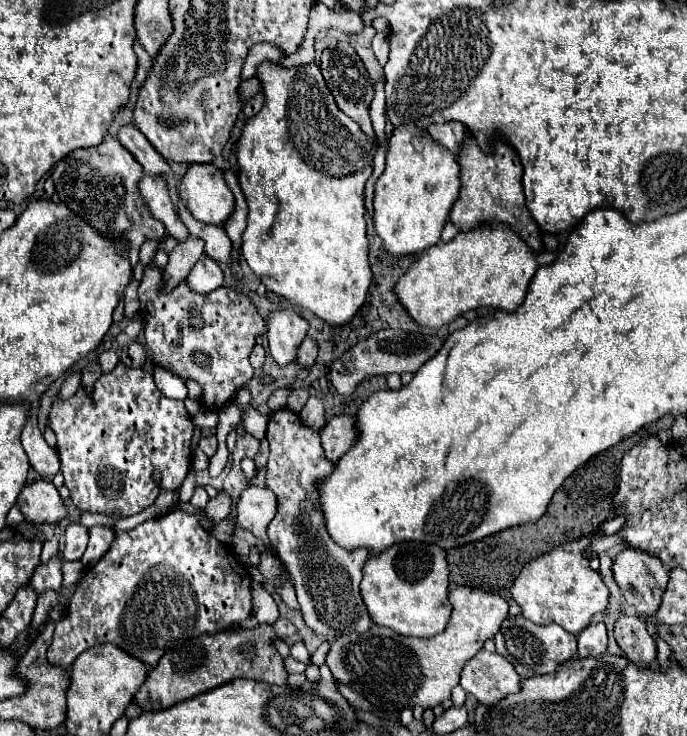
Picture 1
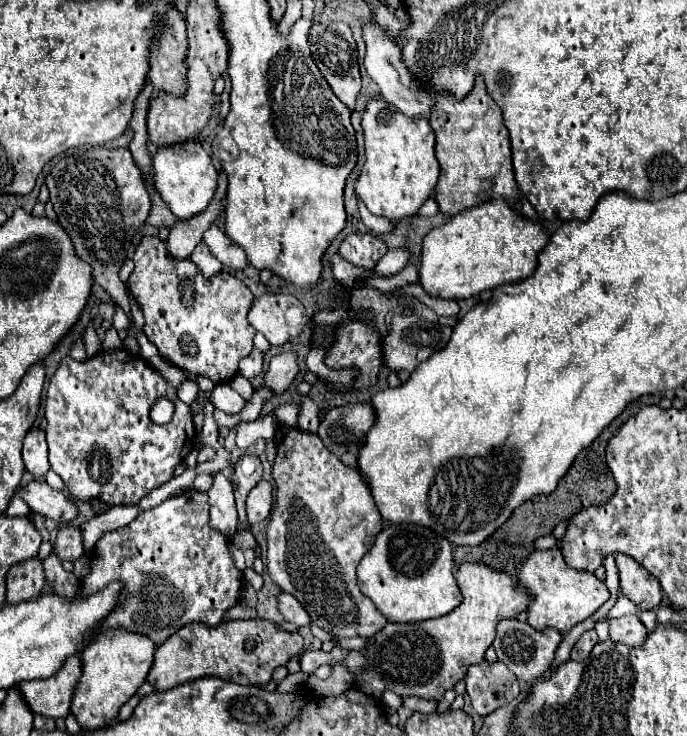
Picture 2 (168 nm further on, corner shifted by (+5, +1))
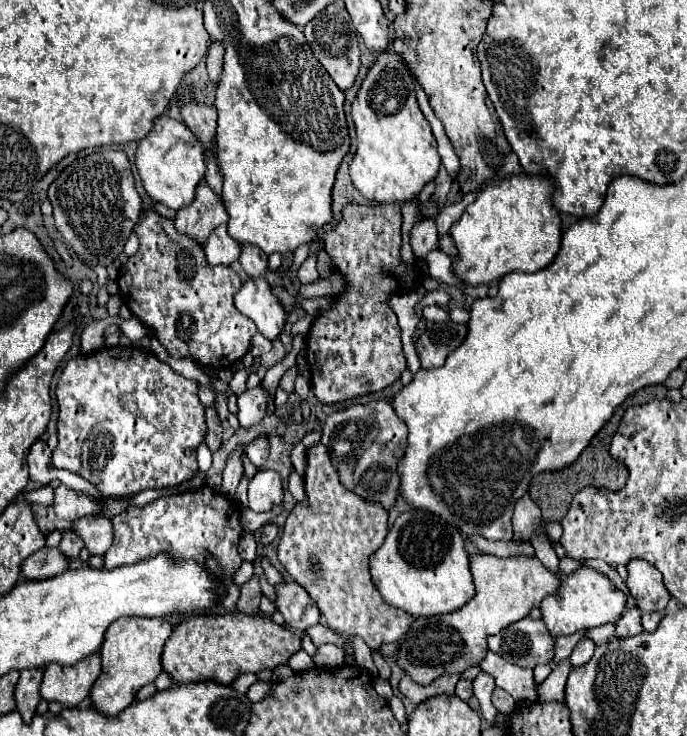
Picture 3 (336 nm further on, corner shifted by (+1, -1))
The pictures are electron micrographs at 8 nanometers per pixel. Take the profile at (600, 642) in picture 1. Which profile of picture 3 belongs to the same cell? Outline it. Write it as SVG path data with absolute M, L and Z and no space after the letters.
M582 638L582 640L576 644L576 648L574 648L572 656L570 656L570 662L572 662L572 666L582 666L582 664L586 664L586 662L592 658L592 654L594 654L594 648L596 648L596 644L594 644L592 640L588 640L588 638Z

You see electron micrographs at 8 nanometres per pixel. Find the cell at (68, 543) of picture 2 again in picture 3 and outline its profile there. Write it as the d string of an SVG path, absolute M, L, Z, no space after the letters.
M94 514L94 516L86 516L80 518L76 522L76 532L82 536L88 552L94 554L104 554L110 546L112 546L112 522L106 516Z

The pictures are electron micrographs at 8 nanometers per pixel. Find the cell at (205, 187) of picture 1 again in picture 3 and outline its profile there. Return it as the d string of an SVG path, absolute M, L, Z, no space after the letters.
M160 114L154 120L154 126L146 134L146 138L138 142L136 168L148 196L154 202L180 210L194 200L194 190L206 172L206 158L204 158L202 144L194 138L194 134L182 122L166 114Z

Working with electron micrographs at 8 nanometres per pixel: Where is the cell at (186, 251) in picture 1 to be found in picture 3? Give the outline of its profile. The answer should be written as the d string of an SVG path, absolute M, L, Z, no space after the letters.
M202 180L198 184L194 202L190 206L184 206L184 210L176 212L174 224L178 226L180 232L188 234L190 238L202 244L210 236L210 232L218 224L224 224L226 220L228 220L228 214L222 204L222 198L216 196Z

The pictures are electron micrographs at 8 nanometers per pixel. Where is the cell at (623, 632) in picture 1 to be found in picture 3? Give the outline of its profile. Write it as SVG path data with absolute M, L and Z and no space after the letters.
M632 608L632 610L626 610L620 620L616 622L616 636L618 638L628 638L628 636L636 636L642 632L642 624L640 624L640 610L638 608Z

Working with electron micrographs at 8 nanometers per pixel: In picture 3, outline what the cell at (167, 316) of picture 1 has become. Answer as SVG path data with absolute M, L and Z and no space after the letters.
M152 208L142 212L134 232L140 240L140 248L134 256L128 258L126 266L118 274L118 294L122 296L124 304L142 324L156 332L160 344L168 350L170 356L190 356L200 366L208 366L212 370L222 370L236 364L250 350L252 336L258 332L250 318L240 314L234 306L234 292L242 284L238 274L230 266L210 266L206 262L202 244L194 242L194 238L186 238L186 234L178 234L174 220L160 216Z

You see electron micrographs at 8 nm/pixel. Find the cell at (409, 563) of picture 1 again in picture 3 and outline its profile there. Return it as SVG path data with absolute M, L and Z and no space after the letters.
M408 510L396 518L384 544L370 558L372 580L388 604L414 616L454 612L476 594L464 544L456 526L442 522L428 510Z

